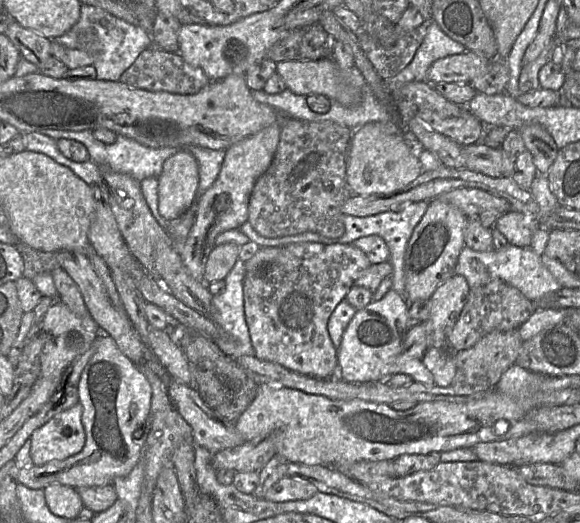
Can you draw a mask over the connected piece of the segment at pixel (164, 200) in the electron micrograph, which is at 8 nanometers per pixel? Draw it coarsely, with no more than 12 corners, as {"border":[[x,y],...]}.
{"border":[[181,150],[158,178],[159,213],[171,223],[198,199],[197,160]]}

